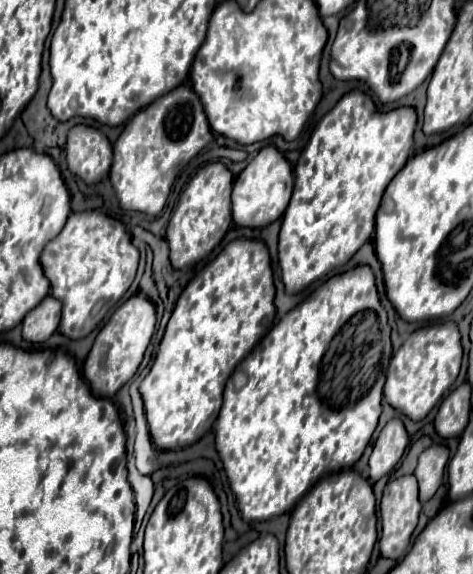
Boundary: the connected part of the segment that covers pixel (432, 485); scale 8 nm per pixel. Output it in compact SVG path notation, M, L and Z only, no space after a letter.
M433 443L419 455L413 475L419 481L421 501L429 499L437 491L437 487L443 483L443 471L445 471L447 459L449 459L449 451L441 443Z

